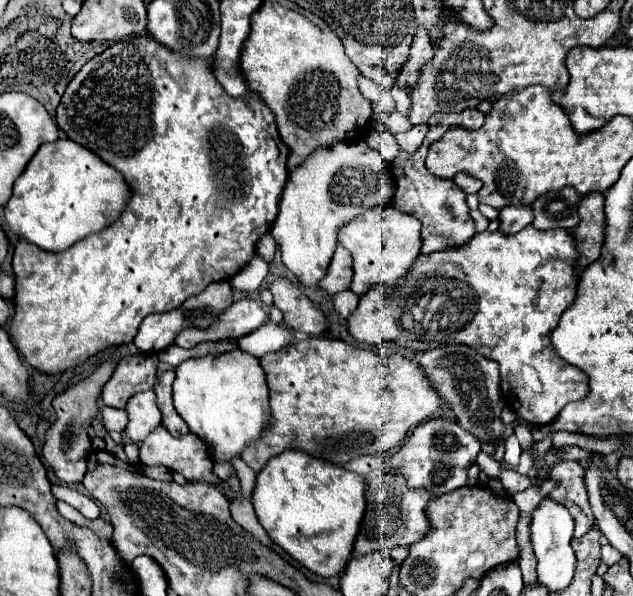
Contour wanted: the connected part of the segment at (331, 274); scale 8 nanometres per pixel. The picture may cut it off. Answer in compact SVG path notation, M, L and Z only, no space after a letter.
M338 246L334 256L332 256L332 262L328 266L328 272L326 276L322 278L322 290L326 290L328 294L336 294L336 292L342 292L342 290L348 290L350 288L350 282L352 282L352 256L346 248Z

